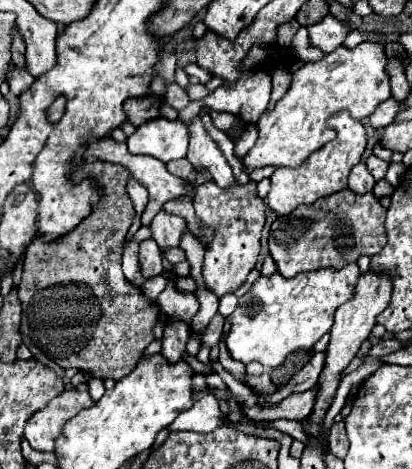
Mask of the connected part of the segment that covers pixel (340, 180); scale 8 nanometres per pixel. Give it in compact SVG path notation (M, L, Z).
M341 111L333 119L333 123L339 123L339 131L337 131L337 137L333 141L329 141L319 151L315 151L301 167L297 167L297 169L281 167L281 169L275 169L273 175L269 177L271 179L271 191L269 191L265 201L277 215L289 215L299 205L311 205L319 197L333 195L333 193L347 187L349 171L361 161L361 155L365 151L367 133L365 133L365 127L359 121L351 119L351 115L347 111Z

